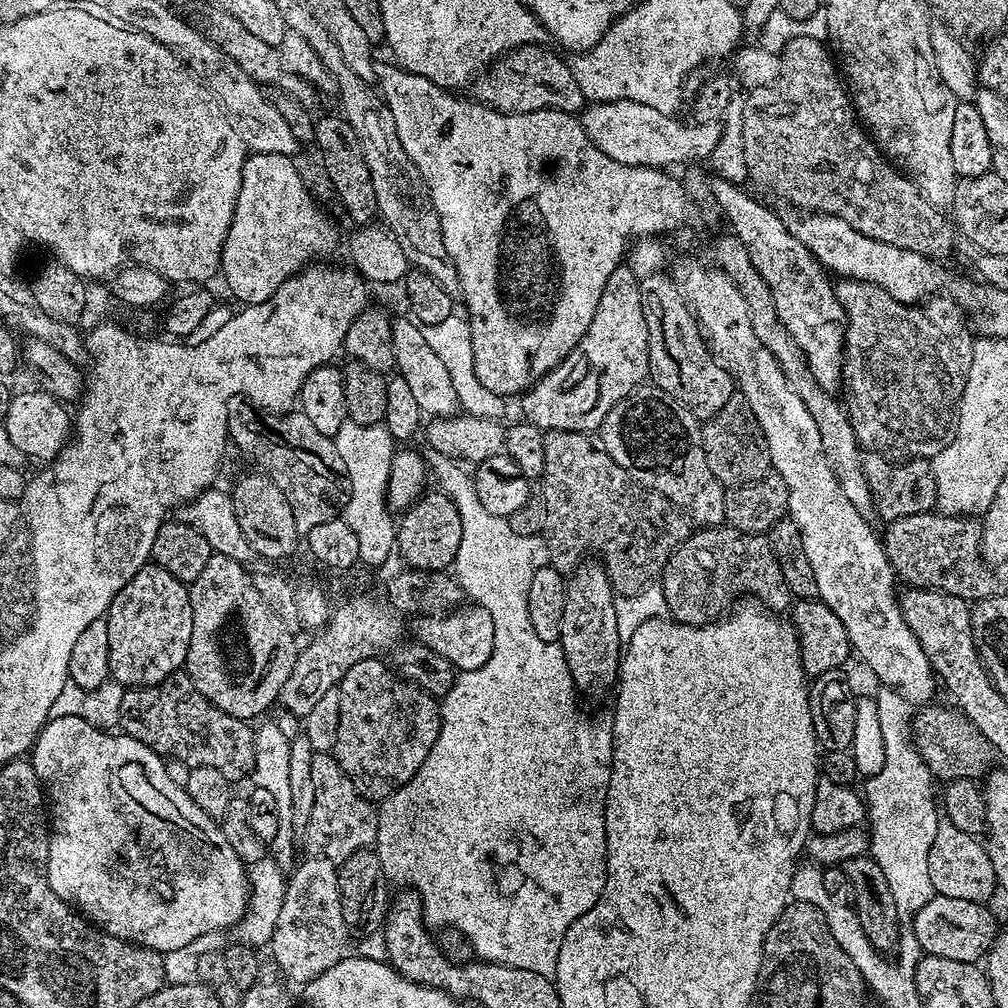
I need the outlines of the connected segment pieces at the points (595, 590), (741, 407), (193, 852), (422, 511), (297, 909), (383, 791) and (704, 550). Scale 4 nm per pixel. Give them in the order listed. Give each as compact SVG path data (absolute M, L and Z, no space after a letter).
M592 558L577 566L567 586L566 607L562 610L562 634L558 643L564 652L576 691L581 697L611 693L620 674L622 659L622 643L615 614L617 593L612 590L604 565Z
M734 392L718 414L703 423L701 432L707 465L725 489L752 484L769 475L772 468L769 443L766 442L757 415L743 393Z
M51 718L34 737L30 749L30 762L41 784L44 785L44 794L50 805L48 837L50 890L54 890L58 898L73 905L76 911L89 921L95 922L101 932L108 932L114 938L152 948L155 952L163 954L194 942L194 938L202 934L231 929L244 919L244 914L248 911L248 873L245 864L238 858L238 854L234 854L230 842L226 842L217 821L211 820L206 814L202 814L198 806L194 806L194 798L190 798L187 788L177 786L172 779L169 779L166 763L157 752L150 751L142 742L129 736L96 728L82 718Z
M439 490L425 491L420 499L403 513L404 518L396 524L395 551L405 560L409 569L418 572L442 572L451 569L456 562L458 546L462 546L462 518L458 514L458 506L445 492Z
M308 856L296 864L287 882L281 924L274 926L270 951L281 974L289 976L297 986L303 986L344 959L350 937L346 922L342 922L337 865L321 856Z
M373 658L358 662L358 666L350 666L350 670L346 670L346 674L340 679L338 685L341 696L341 713L338 714L338 734L334 755L338 766L342 766L346 778L350 778L350 782L354 782L354 790L358 790L358 794L362 794L362 798L373 802L383 802L387 796L393 796L399 788L406 786L406 782L410 782L410 778L414 778L414 774L422 766L422 762L426 762L426 754L430 754L440 729L440 706L437 697L414 687L410 681L403 680L395 670L389 667L387 663L384 665L382 661L383 659Z
M731 526L701 527L693 531L670 554L658 585L665 594L668 616L692 628L702 628L721 619L741 598L751 598L773 614L783 613L783 608L785 611L790 604L786 578L782 578L782 566L774 558L767 535L743 532Z

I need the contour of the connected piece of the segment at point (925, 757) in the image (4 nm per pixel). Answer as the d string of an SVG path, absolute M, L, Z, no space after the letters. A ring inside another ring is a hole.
M929 702L923 705L911 717L912 747L921 756L922 762L937 781L949 782L956 779L979 781L993 767L992 744L964 717L964 713L959 708L955 706L943 708L936 703Z

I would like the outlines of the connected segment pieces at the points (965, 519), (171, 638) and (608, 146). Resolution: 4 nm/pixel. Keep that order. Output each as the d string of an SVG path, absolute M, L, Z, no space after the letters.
M939 510L910 514L906 518L898 518L887 525L882 532L884 553L890 562L893 572L905 585L914 588L933 588L946 594L954 594L969 602L985 600L997 591L996 576L991 567L984 563L980 554L981 521L971 516L947 516Z
M154 562L144 565L122 590L112 600L106 613L108 622L108 637L110 638L110 666L111 679L115 683L123 684L125 689L149 688L158 682L172 676L184 668L184 659L190 646L190 630L192 629L192 611L188 588L178 578L166 574Z
M629 100L592 102L578 116L590 142L594 142L594 146L598 146L598 150L602 150L606 158L614 158L614 162L622 162L631 168L672 170L675 164L707 161L714 146L718 146L721 125L692 122L679 124L676 118L662 110L654 110L650 106L642 106L640 102Z

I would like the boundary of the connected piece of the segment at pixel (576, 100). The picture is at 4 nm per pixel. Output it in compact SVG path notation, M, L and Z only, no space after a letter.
M537 44L515 48L492 61L472 81L471 99L478 104L485 104L487 108L493 108L495 112L501 112L503 116L530 114L538 110L579 113L585 107L586 98L574 78L569 61L563 55L560 56L555 56L548 46Z

